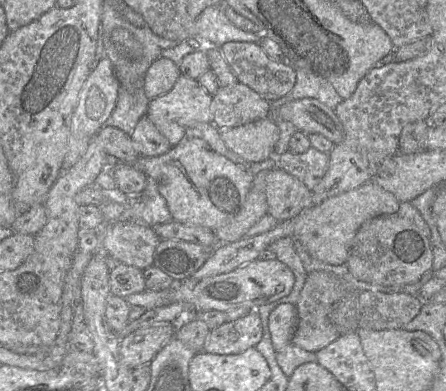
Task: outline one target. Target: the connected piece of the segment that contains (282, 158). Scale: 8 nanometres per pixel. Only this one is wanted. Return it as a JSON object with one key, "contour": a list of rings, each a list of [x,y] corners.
{"contour":[[[310,147],[303,153],[285,151],[276,157],[276,167],[298,178],[310,190],[325,175],[329,165],[329,153]]]}

